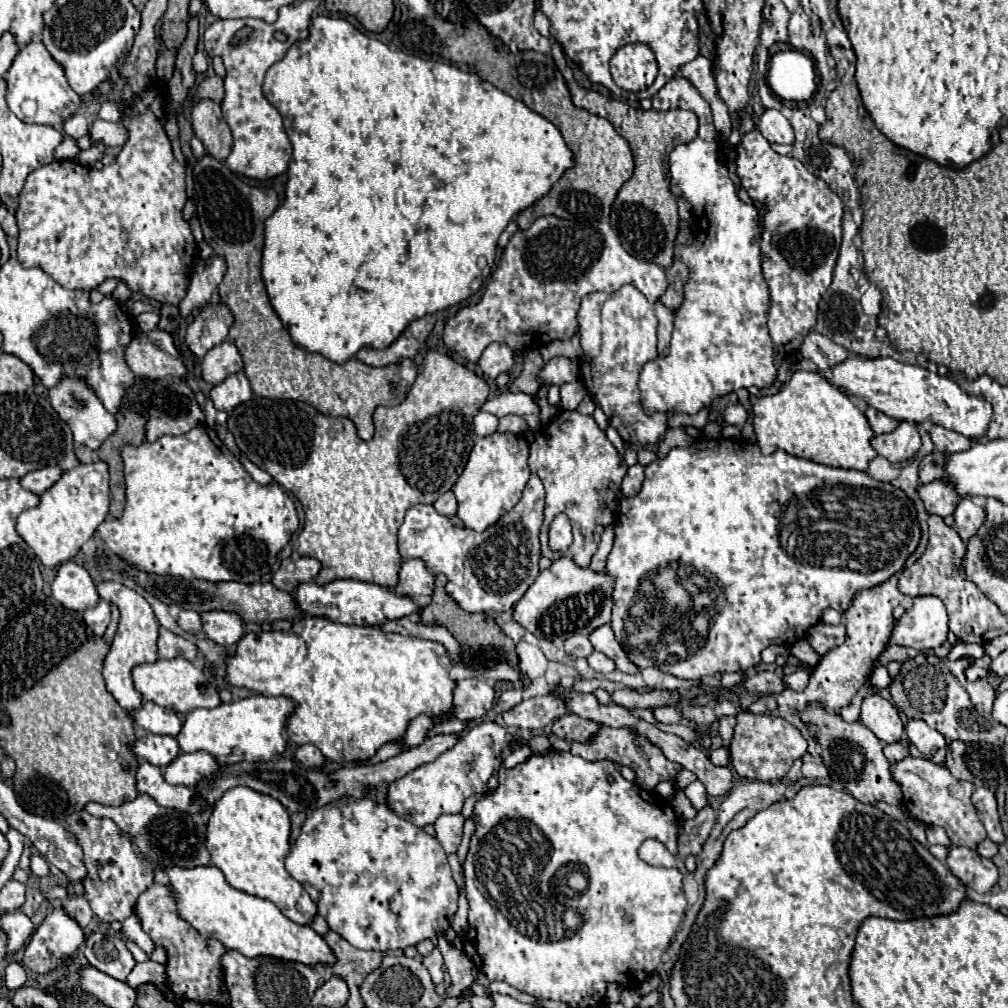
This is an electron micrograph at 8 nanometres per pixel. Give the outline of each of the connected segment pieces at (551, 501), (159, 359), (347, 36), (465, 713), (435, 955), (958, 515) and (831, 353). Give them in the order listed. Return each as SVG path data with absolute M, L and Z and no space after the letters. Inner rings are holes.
M566 410L552 418L552 422L536 434L534 442L530 442L528 468L546 486L544 524L540 530L542 556L550 560L570 556L578 566L588 566L598 548L602 530L614 522L620 498L620 482L628 470L624 458L620 458L618 450L598 428L592 416ZM558 514L566 514L572 522L574 542L566 552L552 552L548 548L548 530Z
M158 328L148 334L134 334L130 346L126 348L126 364L138 378L188 378L188 368L180 358L172 334Z
M316 16L310 22L310 36L296 42L286 56L272 64L264 78L264 96L284 118L284 130L292 142L294 154L288 166L288 184L284 204L266 220L266 242L262 256L262 278L270 302L290 332L292 342L306 352L322 354L324 358L344 364L364 346L388 348L410 322L456 306L478 292L492 274L496 260L498 238L508 222L532 202L544 198L560 176L574 166L570 148L566 146L560 130L544 116L526 108L520 100L500 92L490 82L480 80L476 74L466 74L456 66L422 60L404 54L399 49L382 44L375 37L362 34L344 18Z
M478 678L458 680L454 690L454 714L460 720L480 720L494 706L494 688Z
M434 948L432 954L424 956L424 958L422 958L422 964L428 968L428 972L430 972L434 984L440 984L440 982L444 980L444 970L442 970L442 966L444 966L444 958L442 958L442 954L440 954L438 948Z
M962 498L954 512L954 520L954 530L964 542L968 542L968 538L972 538L972 534L976 534L976 530L984 524L984 508L970 498Z
M814 330L804 338L804 342L800 346L800 354L802 354L802 358L812 360L822 374L828 374L828 370L832 370L832 366L844 362L850 356L842 346L834 344L830 338L826 338Z

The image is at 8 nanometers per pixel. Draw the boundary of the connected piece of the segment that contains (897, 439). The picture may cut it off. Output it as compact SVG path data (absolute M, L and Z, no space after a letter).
M900 422L894 432L874 436L872 446L880 456L890 460L892 464L898 464L912 460L922 444L920 444L918 428L910 422Z

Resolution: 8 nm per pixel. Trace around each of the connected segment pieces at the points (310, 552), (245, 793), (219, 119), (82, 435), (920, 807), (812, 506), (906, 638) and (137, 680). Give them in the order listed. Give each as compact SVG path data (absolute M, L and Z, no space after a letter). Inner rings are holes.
M432 350L426 354L424 370L418 374L406 400L392 408L376 408L376 434L370 442L358 438L356 428L348 418L324 416L306 402L268 400L260 396L236 406L228 416L226 426L234 434L240 452L302 502L306 520L298 536L296 552L300 556L316 558L322 564L322 570L316 576L318 586L334 582L336 578L352 578L394 588L402 564L396 550L396 534L404 522L404 514L408 512L408 506L416 506L416 502L434 504L444 490L454 488L474 446L472 418L488 400L488 394L490 386L486 380L452 360L448 354Z
M244 786L228 790L214 804L206 830L206 846L212 854L212 864L222 870L230 886L246 894L270 900L288 920L310 926L316 918L316 904L284 868L284 858L290 850L288 838L290 816L286 808L274 798Z
M200 100L192 110L192 128L212 158L220 158L220 162L228 158L232 152L232 132L224 122L220 104Z
M64 378L58 386L50 388L50 404L58 416L72 428L74 442L98 450L100 444L116 430L116 418L102 406L98 396L86 386L86 382L76 378Z
M914 756L900 760L894 766L892 776L902 788L902 796L904 796L902 802L906 804L910 816L928 826L944 828L950 838L950 846L968 846L970 850L976 850L976 846L986 838L986 830L978 820L976 810L970 802L974 790L972 782L962 782L954 778L944 764L936 764L932 760L914 758Z
M698 438L692 446L672 448L666 458L660 458L660 460L654 460L652 464L648 464L642 490L634 498L626 498L620 504L614 532L616 532L616 538L614 538L612 552L608 556L606 570L610 576L616 578L616 586L614 586L614 594L612 594L614 610L612 610L610 625L618 640L620 640L620 630L624 634L625 619L629 616L630 606L636 601L640 579L644 578L648 572L664 568L673 561L685 565L692 564L696 570L708 578L708 581L716 580L716 584L720 588L714 602L716 622L712 622L712 626L710 626L706 644L700 650L696 650L696 654L688 654L688 658L677 662L668 662L668 666L662 666L662 670L666 674L674 674L674 676L686 678L686 680L702 680L704 676L716 674L716 672L748 672L760 664L760 652L764 648L768 648L772 644L786 644L786 642L788 642L788 646L792 646L794 642L806 638L808 628L816 626L820 622L822 612L826 608L834 608L840 614L844 614L848 610L848 606L852 604L852 598L860 590L880 586L880 582L886 582L892 574L898 574L904 568L910 554L918 548L920 536L922 536L914 502L902 490L894 488L892 484L878 482L866 472L830 468L830 466L816 464L816 462L810 462L804 458L796 458L796 456L786 454L784 450L776 450L774 454L764 456L756 444L748 444L744 440L730 440L730 438L720 438L720 440Z
M916 596L910 610L896 622L890 644L916 650L938 648L948 636L946 606L936 596Z
M174 658L174 660L158 660L154 664L142 664L132 670L134 686L144 696L144 700L150 700L158 706L188 714L196 708L216 708L222 704L216 684L202 672L200 666L188 662L186 658Z

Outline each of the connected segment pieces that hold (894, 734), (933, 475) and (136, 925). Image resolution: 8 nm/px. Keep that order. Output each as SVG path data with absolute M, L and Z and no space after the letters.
M870 694L864 698L860 722L868 730L872 730L874 736L882 744L898 742L904 736L904 726L902 726L902 720L900 720L896 708L878 694Z
M940 452L928 454L920 462L920 482L922 484L928 484L928 482L934 482L934 480L944 478L944 462L946 462L946 456L944 454L940 454Z
M136 914L128 916L128 918L122 922L122 934L124 934L128 940L136 942L136 944L146 952L146 954L150 954L150 952L152 952L154 942L152 942L152 940L150 940L150 936L142 930L140 920L136 918Z

